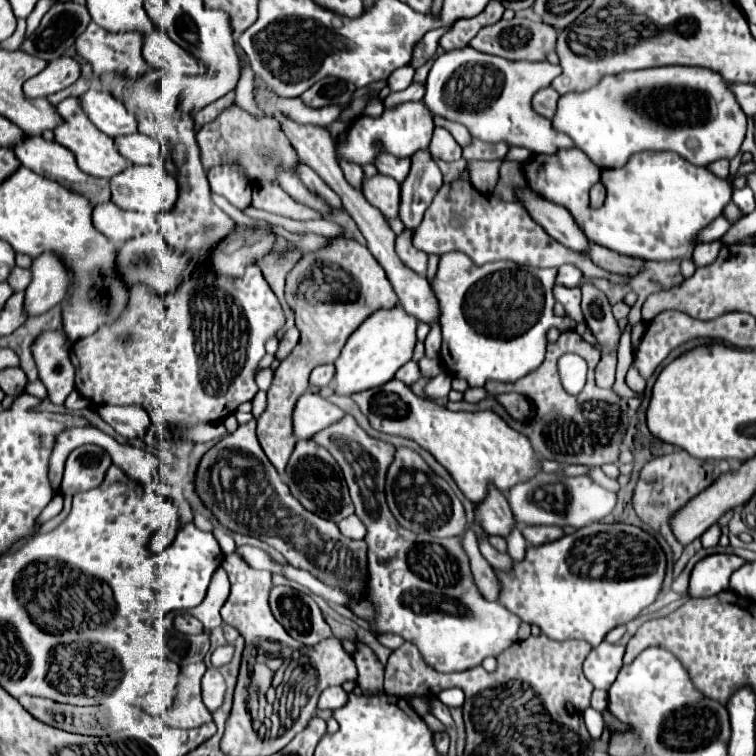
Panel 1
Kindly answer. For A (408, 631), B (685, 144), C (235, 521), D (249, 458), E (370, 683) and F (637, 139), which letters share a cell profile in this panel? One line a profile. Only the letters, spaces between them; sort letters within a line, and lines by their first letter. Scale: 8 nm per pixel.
A
B F
C D
E

